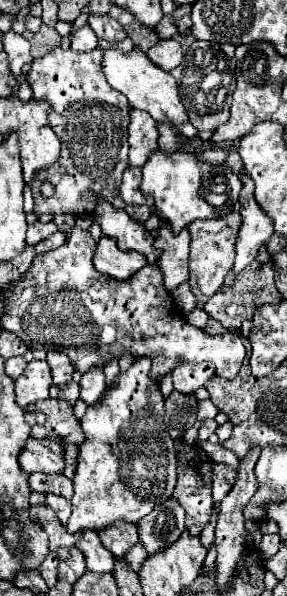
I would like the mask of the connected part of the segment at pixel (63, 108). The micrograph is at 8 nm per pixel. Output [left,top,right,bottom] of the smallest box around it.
[26,48,131,216]

